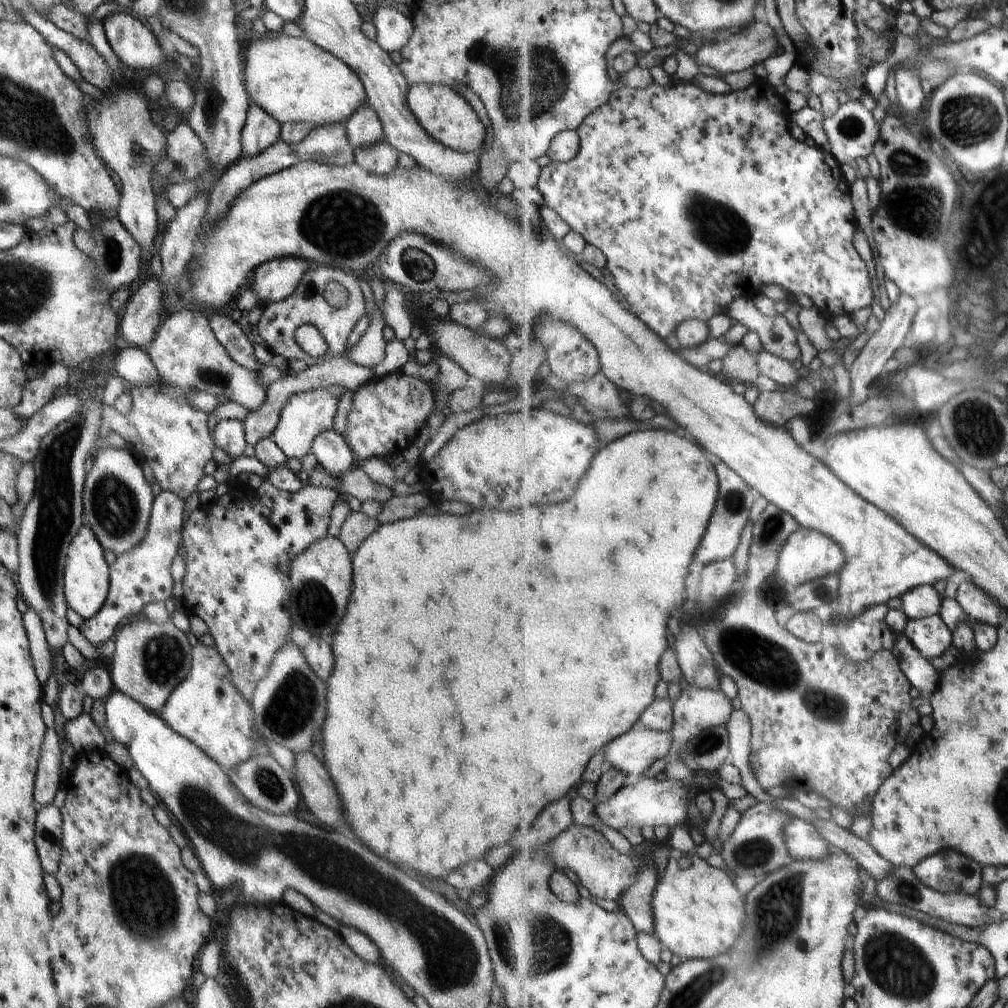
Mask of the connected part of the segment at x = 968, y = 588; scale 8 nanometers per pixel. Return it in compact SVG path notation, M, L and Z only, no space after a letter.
M972 581L963 582L956 597L968 612L968 616L974 618L976 622L996 626L996 628L1001 625L1006 613L1005 608L1002 608L1002 604L978 584Z

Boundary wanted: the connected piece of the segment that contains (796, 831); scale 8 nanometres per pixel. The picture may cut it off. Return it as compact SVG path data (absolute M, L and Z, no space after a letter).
M793 819L787 828L787 843L793 859L824 860L831 854L830 842L820 834L814 822Z

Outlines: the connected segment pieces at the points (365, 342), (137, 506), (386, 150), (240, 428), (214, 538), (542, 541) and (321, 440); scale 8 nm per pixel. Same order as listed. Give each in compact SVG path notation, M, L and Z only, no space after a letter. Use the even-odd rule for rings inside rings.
M374 304L374 310L370 314L370 326L354 347L348 348L346 358L350 358L356 366L363 366L373 370L381 364L385 356L387 342L383 337L383 330L386 325L382 312Z
M104 446L102 450L96 450L93 457L94 464L85 475L83 488L84 522L104 550L111 550L116 556L122 556L136 548L148 532L150 510L155 499L152 484L146 480L142 464L127 446Z
M386 140L374 144L374 146L362 146L354 148L355 163L364 170L378 176L387 176L398 166L400 152Z
M222 419L214 426L212 438L220 450L228 453L232 460L240 458L246 448L244 422L236 419Z
M255 479L250 485L241 485L239 487L230 487L228 494L217 496L213 501L200 504L196 509L190 512L188 521L182 529L182 540L178 559L183 561L184 578L182 581L183 594L178 600L180 609L189 615L200 616L204 620L204 624L208 626L209 633L214 638L216 650L220 653L222 660L226 663L231 674L231 681L234 688L242 694L242 698L252 704L252 696L256 690L256 684L260 680L264 680L267 672L270 672L270 663L276 651L290 638L289 633L293 628L293 622L290 616L290 565L296 555L306 550L313 542L322 539L328 535L328 525L330 522L331 512L338 502L339 493L329 487L311 487L304 486L300 492L291 493L283 490L278 490L272 486L268 480Z
M648 429L640 432L631 432L624 438L618 438L604 446L593 460L593 467L590 472L582 479L582 484L578 486L578 492L574 496L563 502L562 504L544 504L544 506L524 506L524 508L516 508L516 510L508 510L508 512L498 512L498 510L474 510L468 516L448 516L448 514L436 514L436 516L416 515L414 517L400 519L393 523L379 525L374 534L371 534L362 544L360 548L352 555L352 592L350 600L346 606L346 614L342 616L340 624L336 627L333 634L333 643L330 645L334 653L334 668L327 682L326 700L327 700L327 715L325 718L322 731L322 740L324 740L324 760L328 766L328 774L332 776L338 794L342 798L342 806L346 812L346 820L352 826L354 834L380 858L394 862L394 864L404 864L410 866L414 870L414 874L424 874L428 878L434 880L445 880L448 876L448 870L468 862L470 860L480 860L484 856L484 852L492 846L498 844L506 844L512 836L512 832L520 826L530 826L541 818L542 812L549 804L557 803L559 800L568 796L572 792L574 786L580 787L584 782L584 774L590 766L590 762L598 752L602 752L615 739L624 736L630 732L641 720L642 715L646 710L656 702L656 686L663 679L661 671L662 656L666 654L670 642L668 642L668 620L672 618L672 614L676 610L681 610L686 604L686 593L688 592L688 574L690 574L690 566L697 559L698 548L701 547L702 540L705 539L706 533L709 531L711 520L714 512L717 511L718 496L721 495L721 481L719 474L716 474L716 466L712 464L712 460L708 458L708 454L698 446L698 442L690 442L688 438L676 434L665 429ZM426 730L432 730L432 734L428 734Z
M334 429L320 432L312 440L311 446L311 453L316 456L318 466L332 477L341 477L352 470L355 456L344 438L336 434Z

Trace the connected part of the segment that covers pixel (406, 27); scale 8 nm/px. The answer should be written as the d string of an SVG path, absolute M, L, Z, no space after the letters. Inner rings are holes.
M397 6L379 7L374 14L377 30L376 42L388 54L402 50L413 33L413 22L408 8Z

